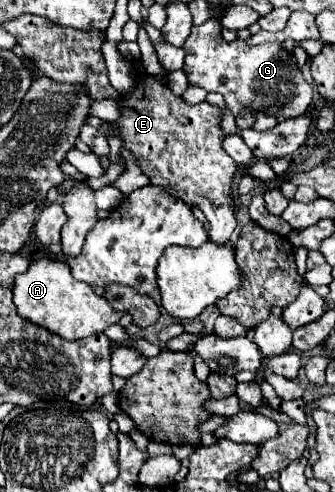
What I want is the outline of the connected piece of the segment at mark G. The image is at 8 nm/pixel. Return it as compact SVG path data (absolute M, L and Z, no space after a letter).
M209 19L203 25L191 29L191 35L183 43L183 49L187 53L183 71L189 85L221 93L225 97L227 109L235 115L235 119L243 111L249 111L253 117L261 111L275 119L291 119L309 111L313 87L303 79L293 53L285 51L281 43L229 43L221 37L221 23Z

